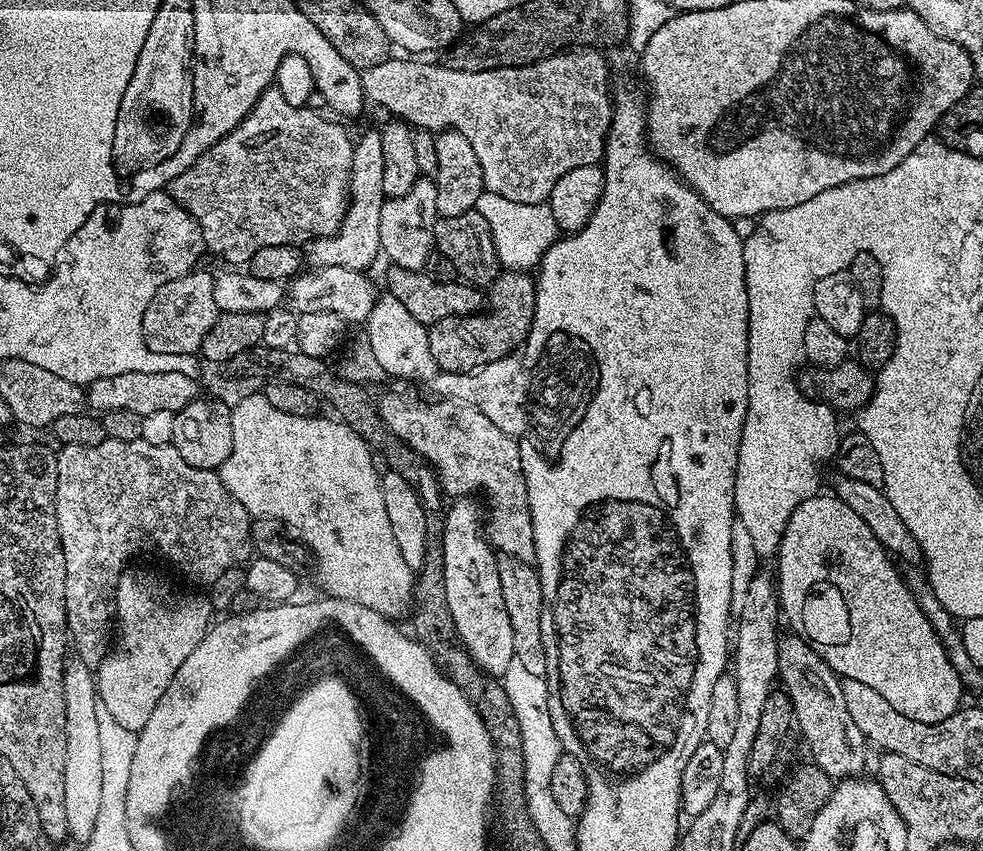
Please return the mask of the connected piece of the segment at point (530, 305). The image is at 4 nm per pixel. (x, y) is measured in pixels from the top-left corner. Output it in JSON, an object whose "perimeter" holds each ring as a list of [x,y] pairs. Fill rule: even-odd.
{"perimeter":[[[504,270],[497,275],[496,279],[492,281],[490,287],[486,292],[486,310],[481,310],[470,316],[461,316],[459,319],[455,321],[456,328],[448,328],[452,326],[436,326],[431,329],[430,332],[430,350],[434,354],[434,358],[436,359],[435,367],[437,369],[441,368],[441,373],[444,374],[459,374],[462,372],[469,372],[470,370],[474,370],[475,368],[481,368],[482,366],[486,366],[490,362],[494,362],[495,360],[501,360],[504,356],[515,353],[517,349],[521,347],[528,339],[528,331],[532,328],[532,315],[534,314],[534,310],[536,309],[536,281],[533,279],[531,275],[527,271],[523,272],[513,272],[511,270]]]}

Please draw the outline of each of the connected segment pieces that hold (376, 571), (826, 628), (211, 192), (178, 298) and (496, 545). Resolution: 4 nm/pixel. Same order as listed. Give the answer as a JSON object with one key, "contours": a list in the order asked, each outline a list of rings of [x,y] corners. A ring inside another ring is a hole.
{"contours":[[[[263,394],[256,396],[244,396],[237,402],[236,408],[231,409],[232,429],[234,430],[234,446],[230,450],[230,458],[218,469],[220,480],[226,486],[226,490],[243,506],[248,513],[256,518],[279,520],[281,524],[292,528],[304,539],[304,544],[316,555],[316,580],[325,588],[327,595],[333,600],[349,600],[358,606],[362,606],[369,612],[377,612],[389,618],[400,616],[409,607],[414,595],[414,569],[402,558],[402,550],[398,550],[398,542],[394,542],[394,532],[390,530],[390,520],[386,518],[386,502],[382,502],[382,490],[380,489],[381,473],[376,472],[376,464],[372,461],[373,449],[369,448],[350,426],[339,419],[327,420],[323,414],[315,416],[295,416],[294,414],[282,414],[282,410],[274,410],[270,402],[266,402]]],[[[817,494],[806,498],[790,514],[790,522],[786,522],[786,530],[780,539],[780,551],[774,561],[774,567],[776,567],[774,576],[778,581],[782,616],[783,619],[788,619],[796,627],[793,629],[799,630],[813,645],[819,646],[820,657],[831,666],[832,671],[837,676],[846,680],[866,682],[866,686],[870,686],[870,690],[878,690],[878,694],[882,694],[882,698],[886,698],[886,702],[890,702],[890,706],[894,706],[894,710],[898,710],[898,714],[906,714],[906,718],[910,718],[914,722],[941,724],[943,720],[950,718],[950,714],[960,711],[962,707],[960,699],[966,695],[966,689],[964,683],[960,680],[960,675],[954,670],[954,666],[950,662],[934,626],[930,626],[926,614],[920,609],[917,593],[915,591],[912,593],[900,581],[900,572],[892,565],[891,559],[893,560],[893,557],[878,542],[878,538],[874,538],[870,526],[866,526],[866,522],[862,522],[862,518],[858,518],[858,514],[854,514],[854,510],[850,510],[850,506],[846,506],[846,502],[842,502],[839,496],[835,494],[829,494],[829,496]]],[[[269,86],[266,91],[258,98],[258,102],[248,112],[248,117],[243,120],[234,130],[230,130],[230,134],[226,134],[226,138],[222,138],[218,142],[214,142],[214,146],[210,146],[210,150],[206,150],[206,154],[202,154],[202,158],[198,158],[198,162],[194,162],[194,166],[190,166],[190,170],[186,170],[182,174],[178,174],[178,178],[174,178],[170,185],[170,194],[174,198],[174,202],[178,202],[187,212],[194,217],[200,224],[202,230],[202,238],[204,239],[204,247],[209,253],[213,252],[216,256],[221,256],[228,266],[244,266],[247,265],[248,259],[254,254],[258,254],[258,250],[265,249],[266,246],[304,246],[313,238],[322,236],[333,236],[338,230],[338,226],[344,217],[344,209],[346,207],[346,193],[348,191],[348,175],[352,169],[352,145],[353,137],[348,137],[348,132],[335,119],[327,120],[324,116],[319,116],[316,112],[311,112],[311,107],[305,106],[295,108],[290,106],[290,102],[286,102],[286,98],[282,98],[282,94],[274,86]]],[[[193,270],[181,280],[166,282],[154,294],[142,318],[142,334],[146,346],[154,350],[154,354],[183,354],[190,356],[199,353],[202,342],[214,326],[218,309],[214,302],[213,273]]],[[[384,396],[378,402],[378,411],[388,431],[429,464],[447,495],[466,498],[462,496],[481,492],[488,499],[486,539],[497,553],[535,565],[534,526],[518,440],[502,434],[482,410],[455,398],[439,399],[427,404],[404,396]]]]}

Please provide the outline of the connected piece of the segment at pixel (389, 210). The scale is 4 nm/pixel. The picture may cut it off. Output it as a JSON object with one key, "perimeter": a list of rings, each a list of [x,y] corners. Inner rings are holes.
{"perimeter":[[[417,178],[410,190],[401,196],[385,199],[382,206],[382,218],[378,222],[380,235],[380,251],[386,257],[388,264],[405,272],[418,272],[423,269],[429,256],[433,255],[436,239],[434,226],[438,219],[436,207],[438,194],[435,179]]]}

